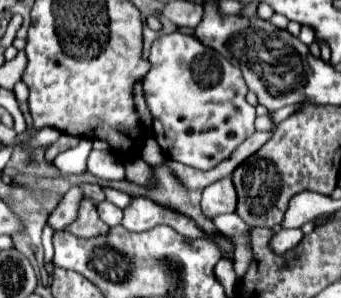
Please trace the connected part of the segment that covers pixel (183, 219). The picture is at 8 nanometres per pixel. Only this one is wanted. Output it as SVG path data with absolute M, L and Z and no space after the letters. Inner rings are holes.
M132 198L132 204L123 210L123 214L121 224L130 232L144 232L164 224L174 228L178 234L186 238L204 238L204 230L200 230L188 216L182 216L146 198L142 198L142 206L140 206L140 198Z

